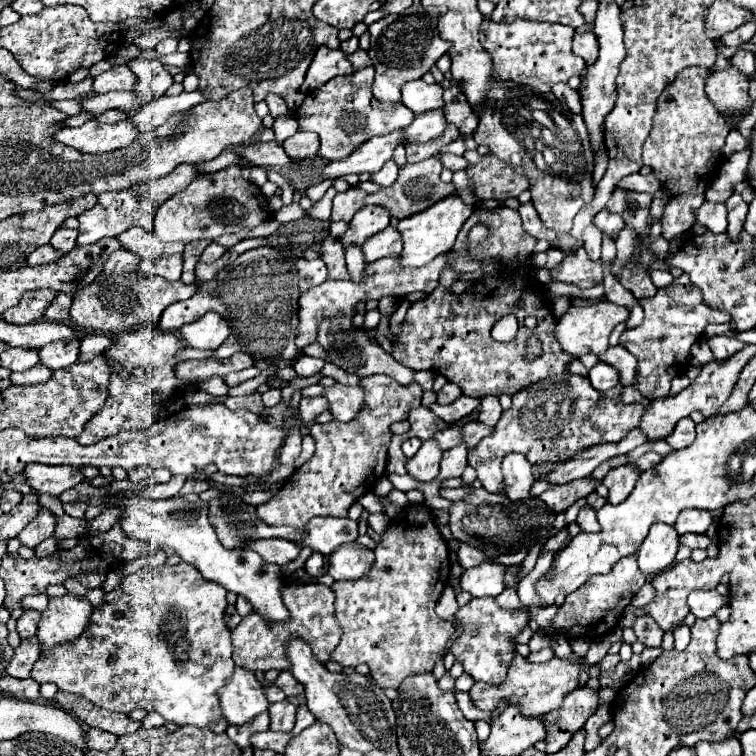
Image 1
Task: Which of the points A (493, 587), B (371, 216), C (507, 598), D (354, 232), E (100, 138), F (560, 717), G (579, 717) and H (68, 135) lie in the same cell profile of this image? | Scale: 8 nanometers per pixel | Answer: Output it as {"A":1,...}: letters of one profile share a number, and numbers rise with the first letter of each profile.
{"A":1,"B":2,"C":3,"D":2,"E":4,"F":5,"G":5,"H":4}

